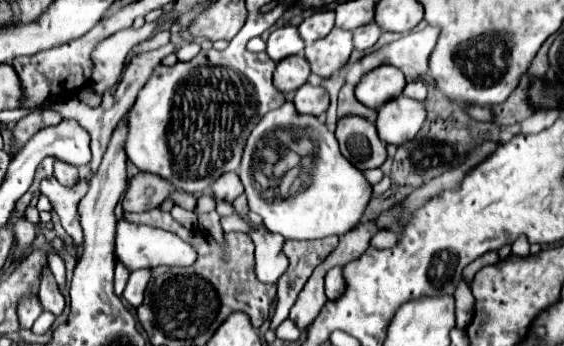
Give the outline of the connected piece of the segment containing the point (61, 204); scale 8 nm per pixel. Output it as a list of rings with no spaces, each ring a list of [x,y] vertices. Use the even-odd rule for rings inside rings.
[[[45,178],[39,182],[39,192],[49,198],[53,204],[53,210],[59,214],[61,224],[65,232],[75,240],[77,246],[83,244],[83,232],[79,226],[79,214],[77,214],[77,204],[87,192],[87,182],[79,182],[73,188],[63,188],[55,178]]]

